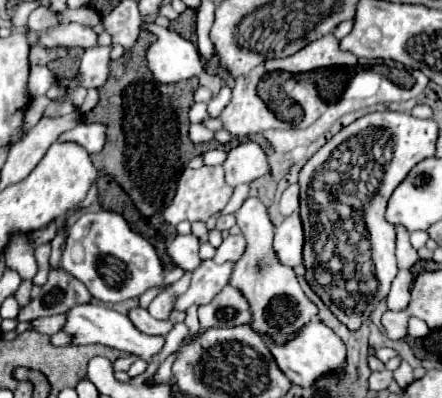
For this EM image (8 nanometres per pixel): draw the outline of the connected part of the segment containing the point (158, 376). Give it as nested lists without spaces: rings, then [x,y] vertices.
[[[171,354],[171,358],[167,358],[167,362],[159,364],[159,370],[155,372],[155,378],[151,378],[151,382],[169,382],[173,378],[171,362],[175,362],[175,354]]]

